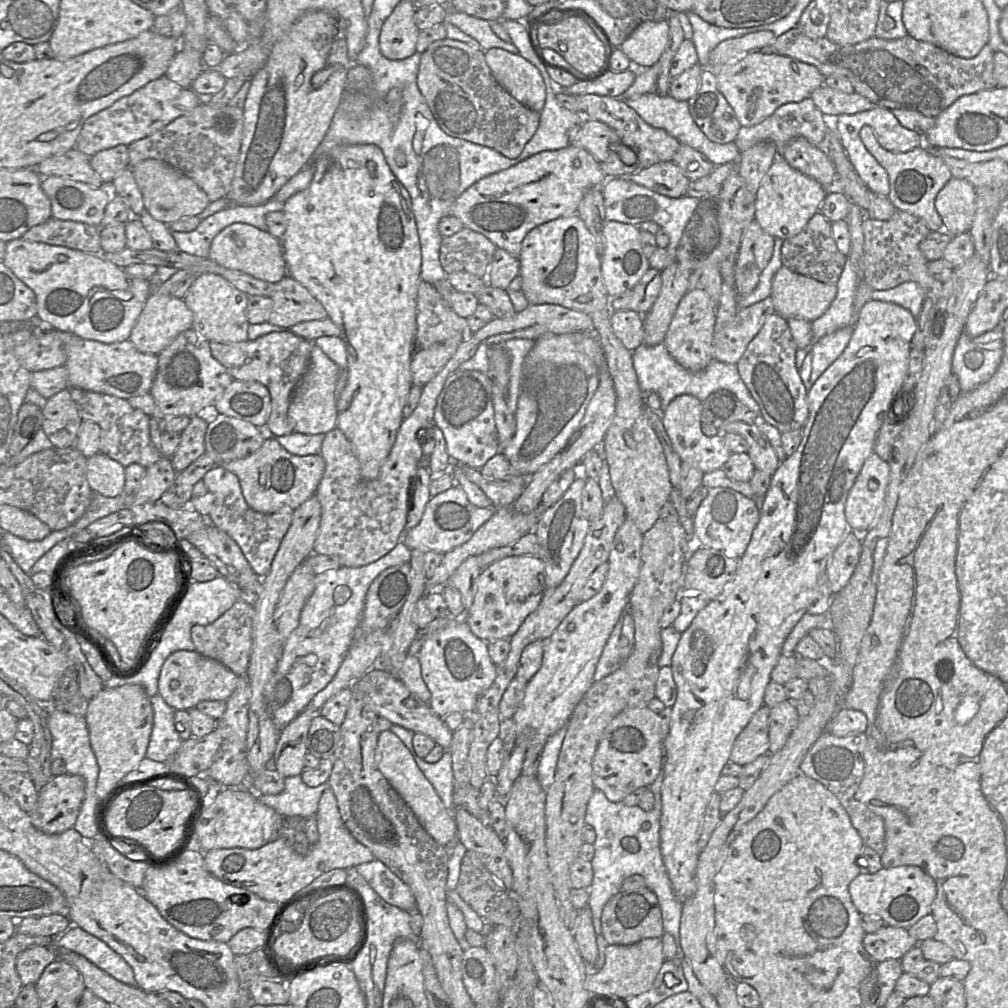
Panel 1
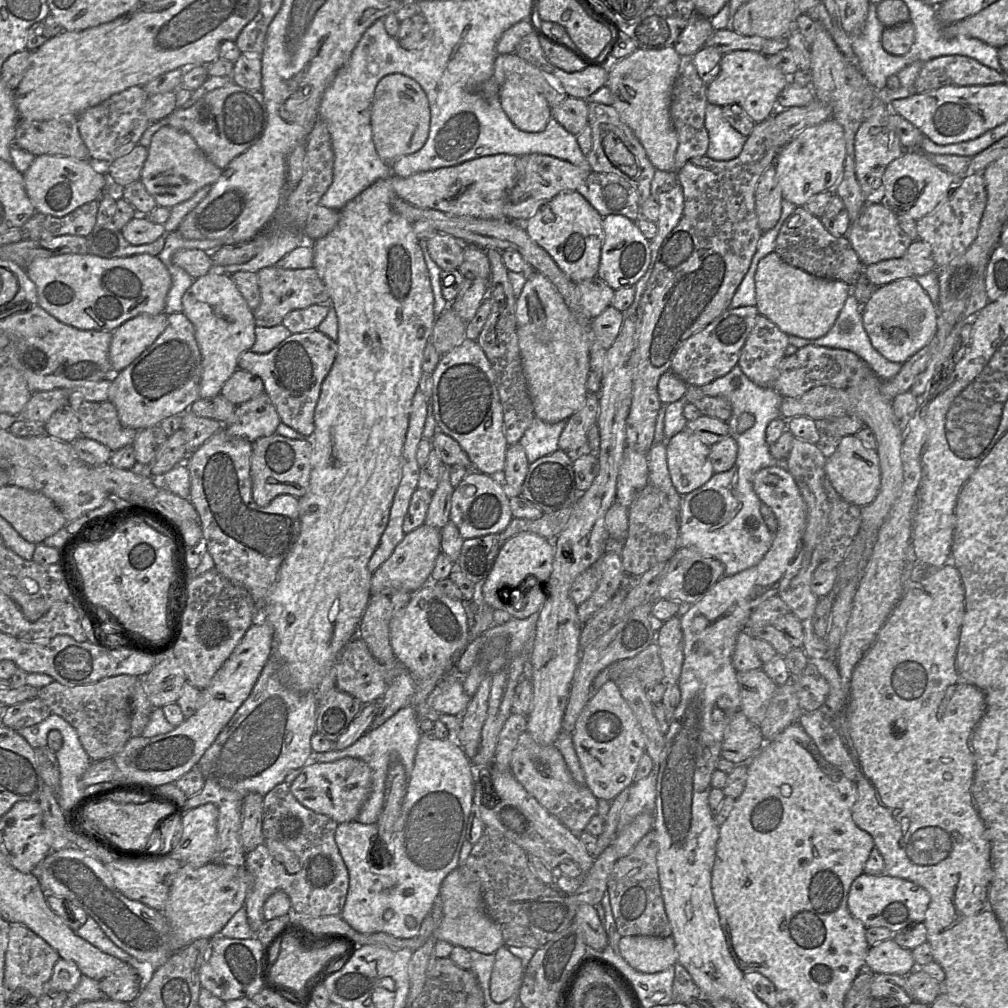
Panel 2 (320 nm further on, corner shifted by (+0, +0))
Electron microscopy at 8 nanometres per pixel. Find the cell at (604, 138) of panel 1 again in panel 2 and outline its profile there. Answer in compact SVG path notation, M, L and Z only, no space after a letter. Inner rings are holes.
M567 96L560 104L551 108L552 117L569 133L578 136L588 124L586 99Z

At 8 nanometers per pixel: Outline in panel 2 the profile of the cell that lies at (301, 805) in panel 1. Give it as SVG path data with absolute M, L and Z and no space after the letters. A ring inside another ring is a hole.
M406 706L398 710L393 716L373 730L368 730L354 744L344 750L332 749L327 752L312 752L308 763L327 763L336 760L352 757L366 762L372 771L371 789L368 798L361 807L356 818L356 822L362 824L377 823L384 806L385 781L391 755L397 755L405 768L405 772L410 777L417 752L417 746L421 738L422 731L419 728L416 706Z

